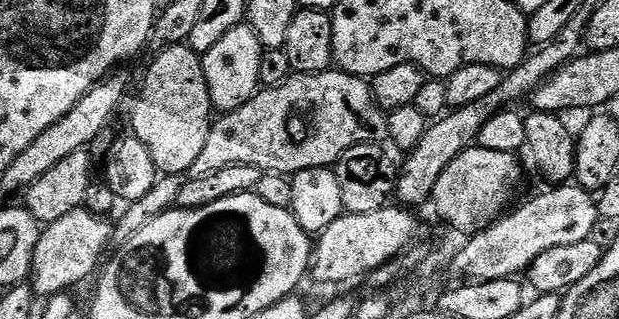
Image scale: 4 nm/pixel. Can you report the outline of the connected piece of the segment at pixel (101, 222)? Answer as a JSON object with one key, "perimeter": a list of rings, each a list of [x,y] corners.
{"perimeter":[[[83,206],[66,213],[66,217],[58,217],[58,221],[47,224],[41,230],[30,276],[30,286],[37,296],[65,294],[72,289],[68,287],[83,279],[91,280],[97,274],[105,258],[104,250],[107,249],[108,242],[111,244],[114,239],[113,224],[107,222],[109,220],[105,216],[96,215],[87,206]]]}

